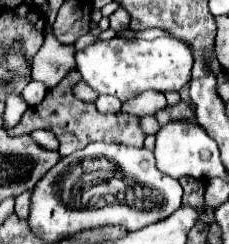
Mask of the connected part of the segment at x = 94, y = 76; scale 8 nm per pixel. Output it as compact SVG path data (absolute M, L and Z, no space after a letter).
M116 36L112 40L98 40L84 50L76 52L76 64L80 64L80 74L88 86L98 94L110 94L118 100L128 100L146 90L156 92L178 92L190 82L194 56L186 42L166 36L156 40L140 40Z

